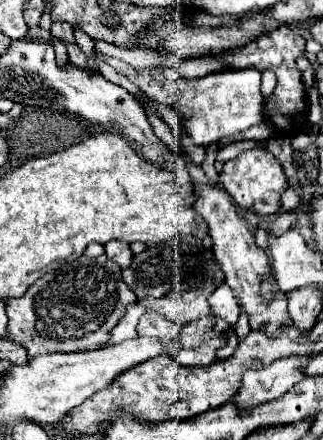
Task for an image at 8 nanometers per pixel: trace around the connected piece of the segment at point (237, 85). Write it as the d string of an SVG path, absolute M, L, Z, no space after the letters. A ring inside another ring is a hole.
M103 57L107 63L121 75L129 77L139 89L147 93L153 101L161 105L171 105L179 111L183 119L183 127L189 135L189 139L195 145L207 147L213 141L231 139L241 131L247 131L251 125L259 125L263 121L263 95L259 91L261 85L261 73L257 69L239 69L239 71L219 71L197 79L185 79L177 73L177 69L169 67L155 67L137 71L131 65Z

